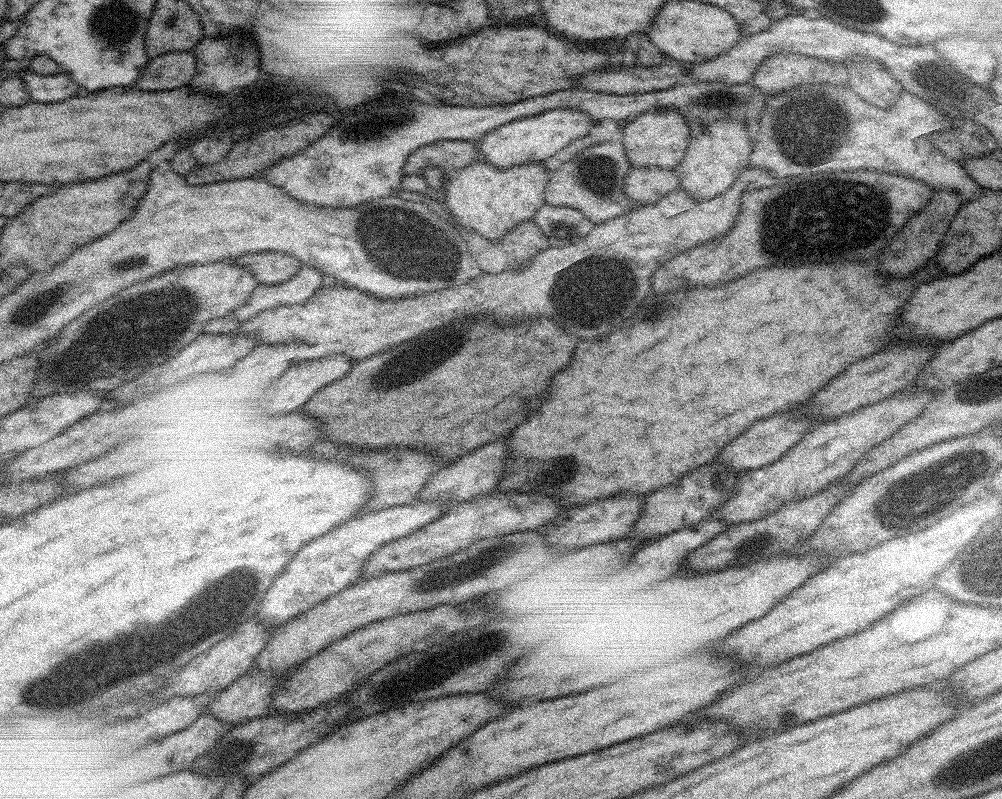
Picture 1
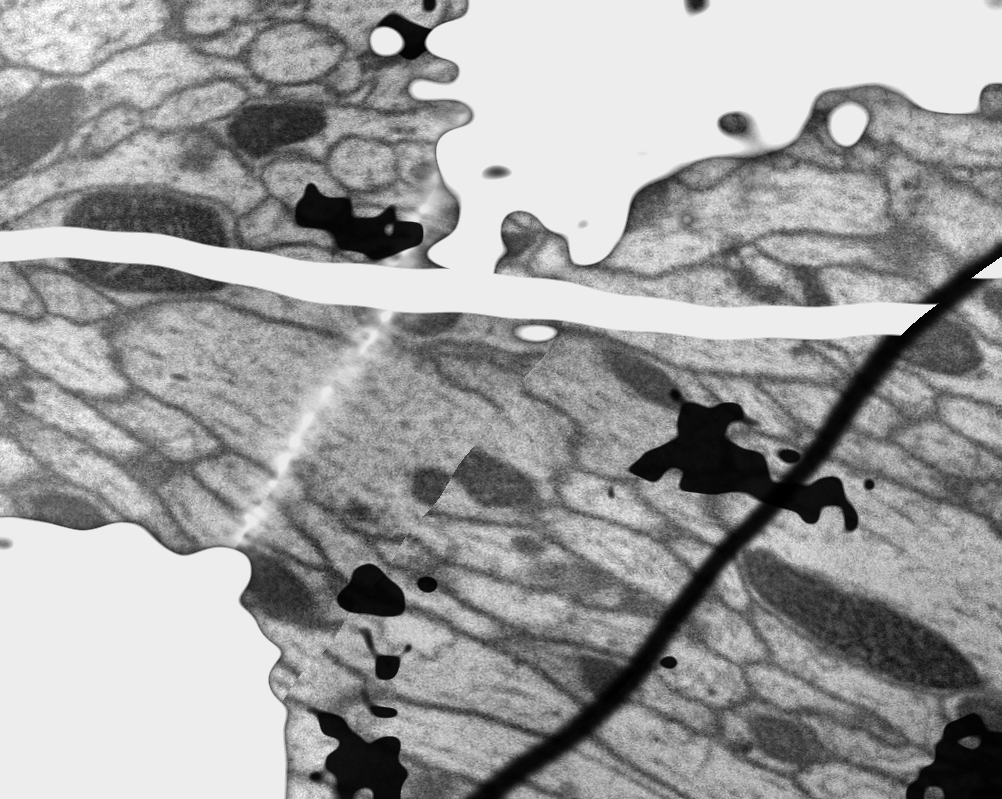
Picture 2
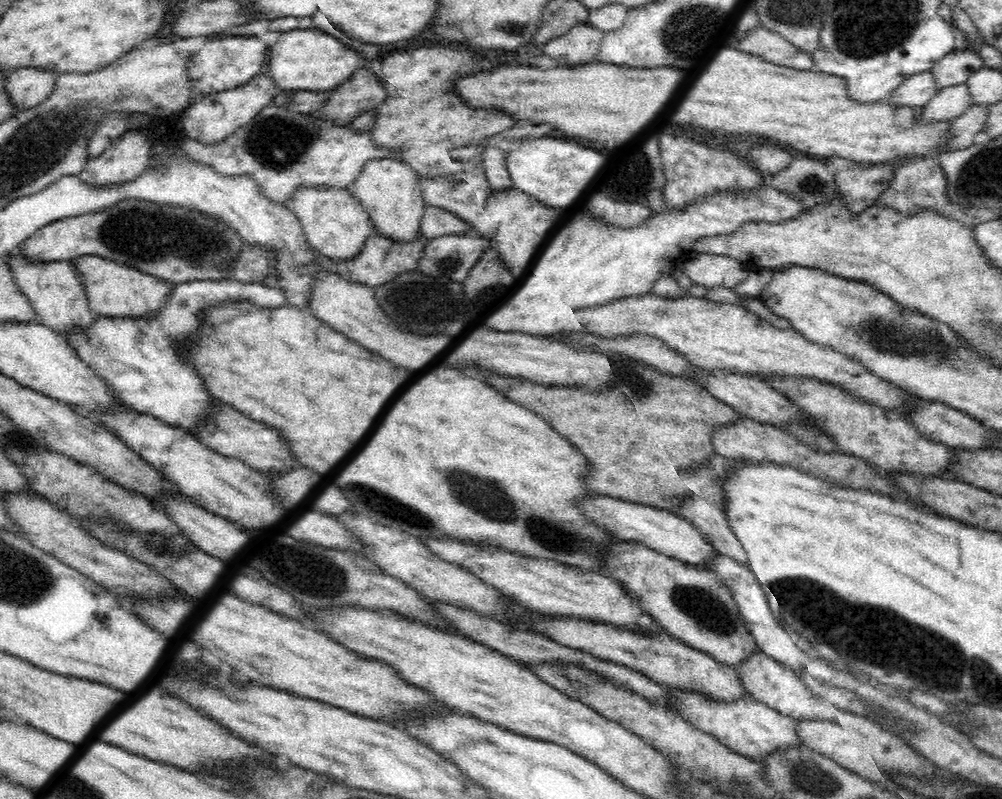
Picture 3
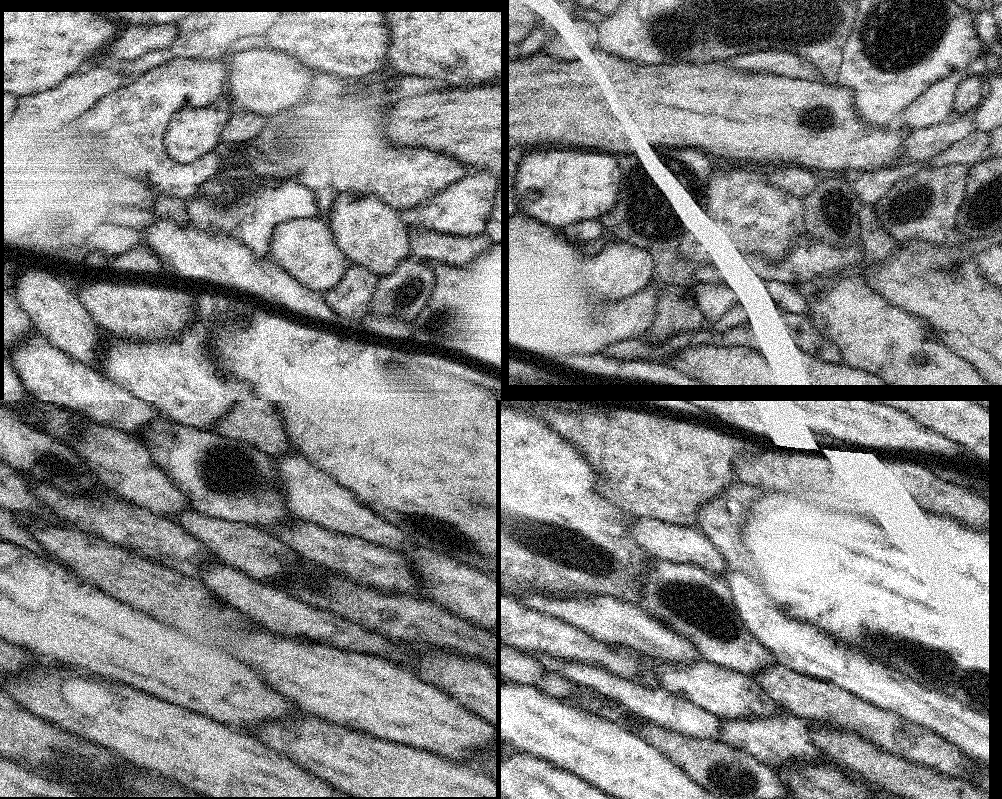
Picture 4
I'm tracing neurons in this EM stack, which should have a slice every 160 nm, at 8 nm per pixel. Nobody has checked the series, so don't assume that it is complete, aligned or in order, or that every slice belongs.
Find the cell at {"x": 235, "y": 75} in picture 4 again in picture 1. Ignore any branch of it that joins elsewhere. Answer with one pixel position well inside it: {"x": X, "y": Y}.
{"x": 691, "y": 33}

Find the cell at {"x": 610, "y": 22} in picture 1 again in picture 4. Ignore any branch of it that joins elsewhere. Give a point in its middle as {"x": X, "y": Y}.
{"x": 340, "y": 28}

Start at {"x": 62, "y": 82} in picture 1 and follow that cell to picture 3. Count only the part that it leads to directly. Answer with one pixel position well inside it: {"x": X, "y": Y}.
{"x": 918, "y": 91}

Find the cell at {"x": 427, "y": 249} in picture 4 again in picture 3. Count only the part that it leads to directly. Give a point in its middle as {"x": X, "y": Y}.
{"x": 436, "y": 223}

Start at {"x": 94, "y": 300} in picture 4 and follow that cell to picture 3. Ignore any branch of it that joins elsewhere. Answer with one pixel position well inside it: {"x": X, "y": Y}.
{"x": 112, "y": 290}

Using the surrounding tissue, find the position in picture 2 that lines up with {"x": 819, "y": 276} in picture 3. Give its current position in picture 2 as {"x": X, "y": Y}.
{"x": 876, "y": 286}

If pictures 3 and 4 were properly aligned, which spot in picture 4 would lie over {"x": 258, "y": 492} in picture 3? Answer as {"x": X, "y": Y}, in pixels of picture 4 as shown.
{"x": 216, "y": 463}

